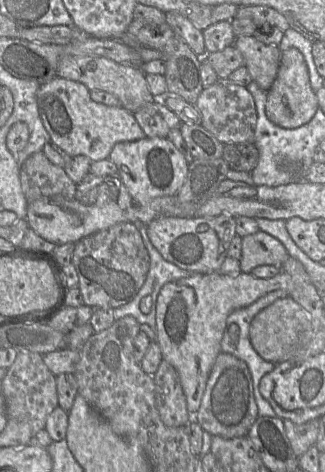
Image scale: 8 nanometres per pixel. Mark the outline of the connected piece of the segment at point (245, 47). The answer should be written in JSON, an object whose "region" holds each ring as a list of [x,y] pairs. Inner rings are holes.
{"region":[[[254,36],[236,37],[234,45],[242,53],[253,81],[268,91],[277,76],[282,56],[278,46],[264,44]]]}

